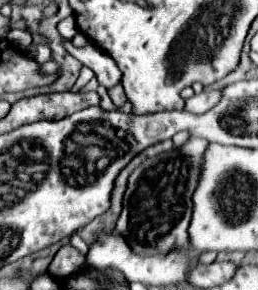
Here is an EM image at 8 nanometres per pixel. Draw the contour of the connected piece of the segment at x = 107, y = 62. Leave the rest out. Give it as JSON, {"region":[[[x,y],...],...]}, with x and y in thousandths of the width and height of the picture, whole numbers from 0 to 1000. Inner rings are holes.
{"region":[[[260,138],[260,145],[252,145],[252,166],[260,166],[267,186],[291,193],[322,228],[337,228],[337,234],[353,234],[353,241],[368,248],[368,262],[376,262],[376,276],[384,276],[391,297],[438,303],[438,297],[469,276],[469,248],[461,248],[461,234],[453,234],[446,207],[438,207],[415,179],[399,179],[391,166],[376,166],[368,152],[345,152],[345,159],[329,159],[329,166],[298,166],[298,159],[283,159],[283,152]]]}

